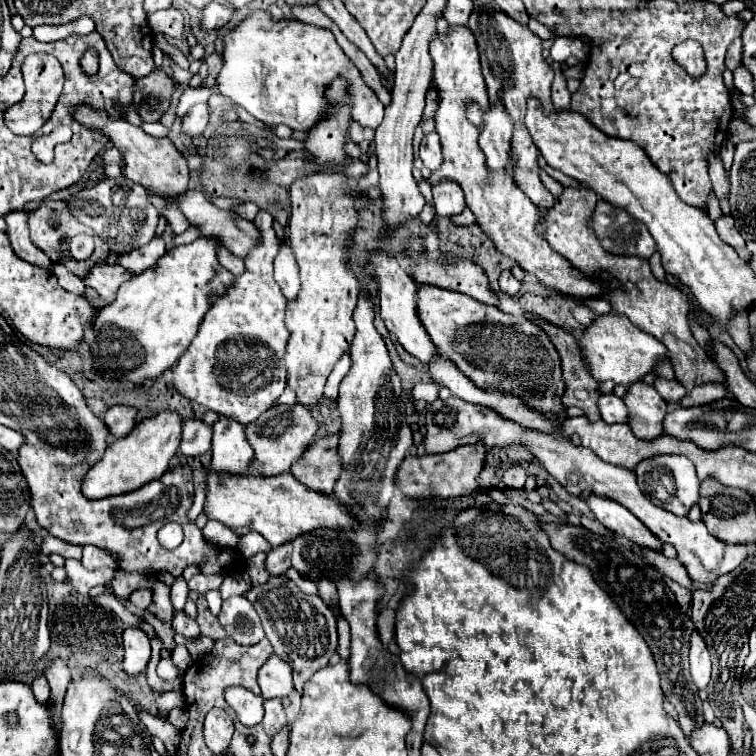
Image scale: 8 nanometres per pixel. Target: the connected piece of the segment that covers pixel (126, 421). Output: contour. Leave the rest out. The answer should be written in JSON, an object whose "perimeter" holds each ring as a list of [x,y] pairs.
{"perimeter":[[[114,405],[102,415],[102,421],[114,437],[126,437],[126,433],[130,433],[136,425],[136,409],[128,405]]]}

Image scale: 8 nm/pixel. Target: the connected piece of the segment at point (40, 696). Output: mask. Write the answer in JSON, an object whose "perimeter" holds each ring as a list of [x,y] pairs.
{"perimeter":[[[38,673],[38,675],[34,675],[32,677],[32,691],[34,691],[34,697],[40,701],[40,703],[46,703],[48,699],[50,699],[50,687],[48,687],[48,683],[46,683],[46,677],[42,675],[42,673]]]}

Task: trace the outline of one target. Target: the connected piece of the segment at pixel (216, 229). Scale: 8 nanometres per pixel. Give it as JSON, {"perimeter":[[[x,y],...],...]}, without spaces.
{"perimeter":[[[186,191],[184,195],[178,197],[176,201],[178,209],[186,215],[186,219],[190,223],[194,223],[198,229],[200,229],[200,235],[204,237],[218,237],[218,241],[230,249],[236,257],[244,259],[248,255],[248,251],[252,251],[258,243],[260,243],[260,231],[258,227],[254,227],[254,221],[248,221],[248,219],[242,219],[242,217],[236,217],[234,213],[230,211],[222,211],[218,207],[214,207],[202,191]]]}

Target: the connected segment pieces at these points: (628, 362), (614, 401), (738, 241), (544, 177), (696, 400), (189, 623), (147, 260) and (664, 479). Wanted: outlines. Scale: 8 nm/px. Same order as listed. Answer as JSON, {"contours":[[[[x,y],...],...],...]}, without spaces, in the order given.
{"contours":[[[[618,313],[600,315],[590,327],[586,327],[580,347],[584,351],[584,359],[594,379],[598,381],[610,379],[626,387],[640,381],[644,375],[654,373],[654,359],[668,359],[666,349],[662,347],[662,343],[658,343],[658,339],[640,331],[630,323],[630,319],[626,319],[626,315]]],[[[602,395],[598,399],[598,407],[602,413],[602,419],[606,423],[628,423],[628,411],[626,411],[626,403],[624,399],[612,395]]],[[[722,215],[718,221],[716,221],[716,231],[720,235],[720,239],[724,243],[728,243],[730,247],[734,249],[742,249],[746,245],[746,241],[742,239],[742,235],[738,233],[738,229],[734,227],[734,219],[730,215]]],[[[544,170],[539,171],[540,178],[544,183],[545,187],[555,196],[559,196],[563,192],[563,185],[558,181],[549,176]]],[[[704,383],[700,387],[694,387],[690,395],[682,397],[682,407],[694,407],[694,405],[708,405],[714,401],[720,401],[726,397],[726,389],[722,383]]],[[[174,609],[172,625],[174,625],[176,633],[182,633],[182,635],[186,635],[186,637],[190,637],[190,635],[198,635],[198,633],[200,633],[196,621],[194,621],[186,611],[176,611],[176,609]]],[[[154,237],[148,245],[144,245],[140,249],[134,249],[132,253],[120,255],[120,261],[118,263],[122,267],[126,267],[128,271],[132,271],[132,273],[142,273],[148,267],[152,267],[164,253],[166,253],[164,239],[162,237]]],[[[656,455],[656,457],[644,459],[636,467],[636,477],[638,477],[638,485],[640,485],[642,493],[652,503],[656,503],[658,507],[662,507],[678,517],[688,515],[692,505],[696,505],[700,499],[700,479],[696,475],[696,469],[690,463],[690,459],[686,459],[682,455]]]]}

